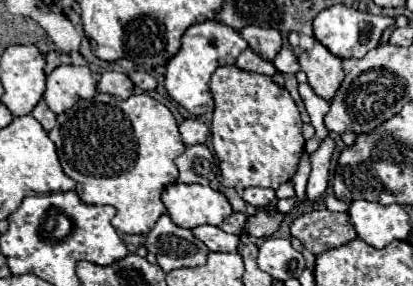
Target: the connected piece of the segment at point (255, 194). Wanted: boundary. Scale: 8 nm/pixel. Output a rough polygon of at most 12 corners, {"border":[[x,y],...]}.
{"border":[[249,187],[243,201],[257,207],[265,207],[275,199],[273,189]]}

